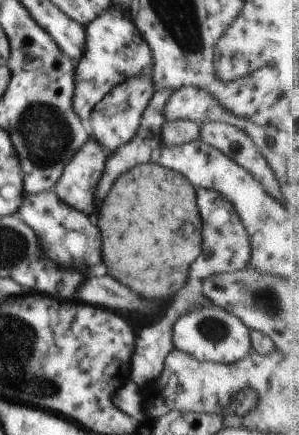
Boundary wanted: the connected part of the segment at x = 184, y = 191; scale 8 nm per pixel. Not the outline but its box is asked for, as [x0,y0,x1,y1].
[99,162,204,299]

